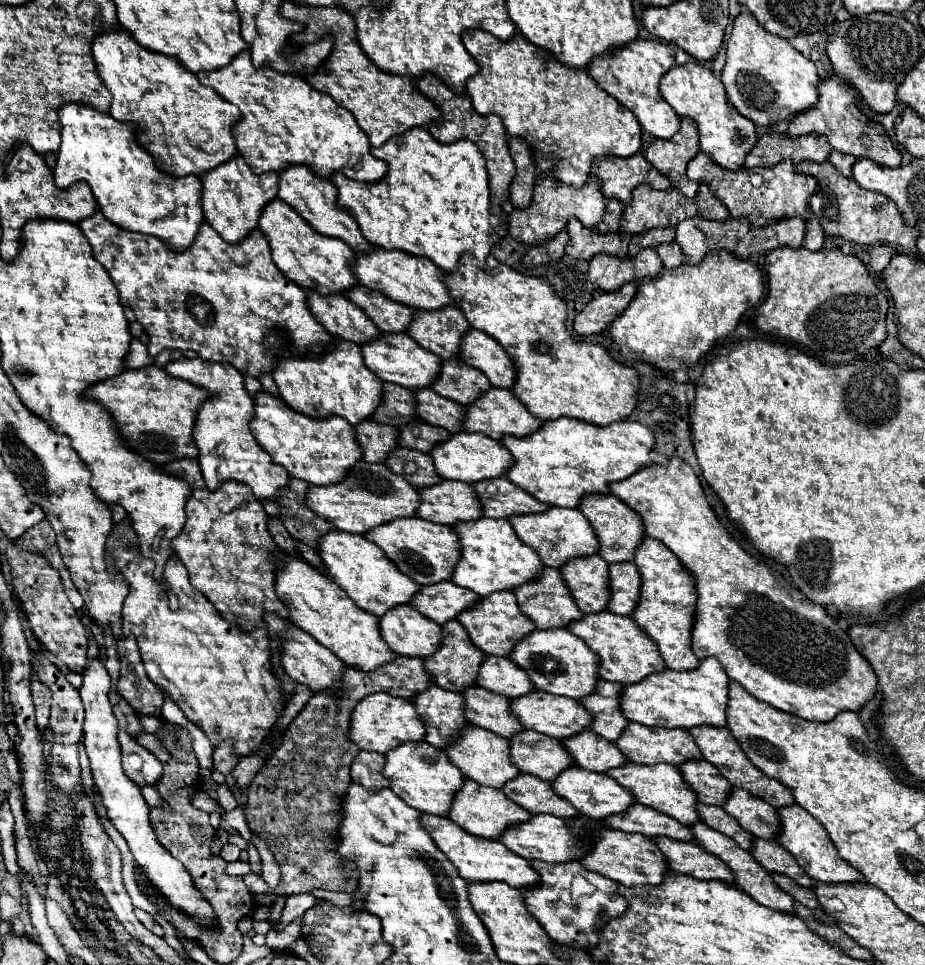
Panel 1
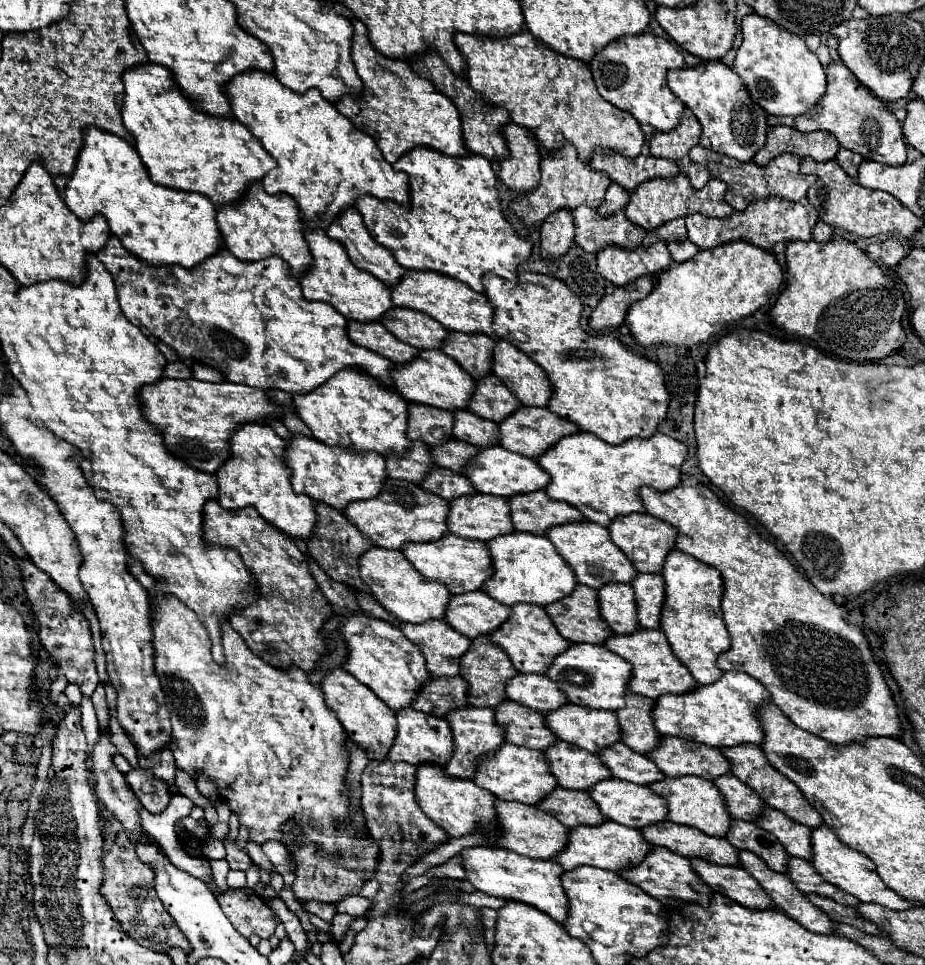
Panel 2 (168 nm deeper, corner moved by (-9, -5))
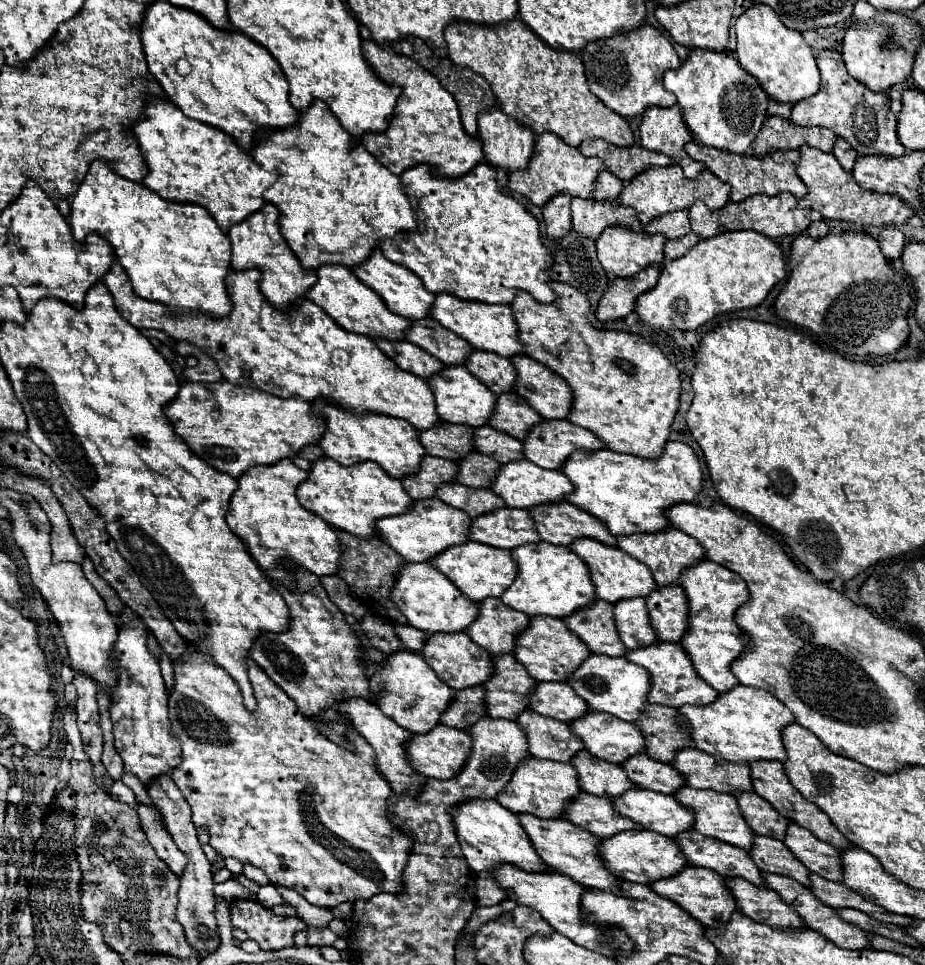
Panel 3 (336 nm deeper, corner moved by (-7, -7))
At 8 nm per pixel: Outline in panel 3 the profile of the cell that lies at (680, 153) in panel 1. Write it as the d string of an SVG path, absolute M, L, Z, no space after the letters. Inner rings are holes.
M677 104L671 108L653 106L643 114L641 146L669 156L677 166L683 168L687 178L695 178L703 170L701 162L691 160L685 152L685 144L691 140L693 136L683 122L683 114Z

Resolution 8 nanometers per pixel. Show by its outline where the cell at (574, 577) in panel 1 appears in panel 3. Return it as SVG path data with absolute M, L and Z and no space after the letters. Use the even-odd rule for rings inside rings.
M643 598L619 600L613 606L615 606L613 614L615 614L617 632L629 650L649 646L653 644L653 640L657 642L657 636L649 624L649 614Z

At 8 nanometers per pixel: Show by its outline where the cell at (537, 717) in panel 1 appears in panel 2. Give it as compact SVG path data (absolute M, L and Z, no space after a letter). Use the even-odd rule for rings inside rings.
M565 704L547 714L547 724L561 740L593 754L621 740L621 726L611 710L587 710L587 706Z

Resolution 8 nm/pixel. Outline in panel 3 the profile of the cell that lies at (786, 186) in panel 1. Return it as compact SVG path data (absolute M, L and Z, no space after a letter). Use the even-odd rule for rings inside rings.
M689 142L685 146L685 152L701 162L707 170L711 170L719 180L731 184L731 202L743 202L749 196L755 194L781 194L781 192L791 192L795 198L803 198L807 194L807 188L803 184L803 180L795 174L795 166L799 162L799 152L797 150L787 150L787 152L775 152L769 154L765 158L757 158L757 156L749 156L749 154L729 154L725 150L717 150L717 148L709 148L709 146L701 146L695 142Z

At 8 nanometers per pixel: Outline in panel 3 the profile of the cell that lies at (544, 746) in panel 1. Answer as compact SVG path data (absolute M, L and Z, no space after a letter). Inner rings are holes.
M587 750L577 752L571 760L571 766L577 770L579 788L583 792L615 798L615 796L627 792L629 788L633 788L633 784L629 782L627 774L623 772L623 768L619 764L599 760L599 758L591 756Z

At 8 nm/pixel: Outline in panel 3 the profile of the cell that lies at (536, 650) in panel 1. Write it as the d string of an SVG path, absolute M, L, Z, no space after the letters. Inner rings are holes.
M591 654L575 672L567 678L567 684L581 696L591 710L613 714L625 722L635 722L647 704L649 672L625 658L611 658L603 654Z

